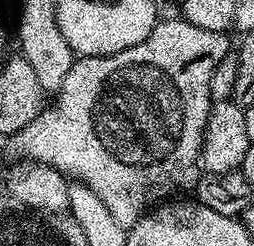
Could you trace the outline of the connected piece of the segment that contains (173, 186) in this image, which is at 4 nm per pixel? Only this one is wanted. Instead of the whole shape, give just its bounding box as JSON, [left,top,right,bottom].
[16,18,232,230]

